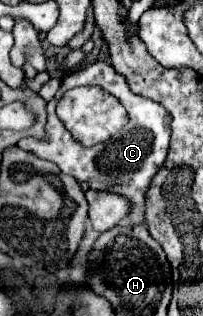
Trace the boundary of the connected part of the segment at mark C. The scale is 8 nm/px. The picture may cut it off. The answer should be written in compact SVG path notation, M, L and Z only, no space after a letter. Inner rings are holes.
M97 60L95 64L75 72L67 80L63 80L55 98L51 102L47 102L47 126L45 126L45 130L49 134L49 140L41 142L41 140L35 140L35 138L21 138L17 142L17 146L21 146L23 150L33 152L39 158L55 162L65 174L73 176L79 182L87 182L93 190L107 190L107 192L123 196L125 200L131 202L131 210L129 210L129 216L127 216L125 224L141 224L143 222L141 206L145 204L145 194L149 190L149 184L151 184L153 176L159 172L161 164L165 162L167 150L169 150L171 116L161 104L133 94L127 86L125 78L121 74L117 74L111 64ZM75 86L99 86L105 92L113 94L125 106L125 110L129 112L129 124L127 124L127 128L123 128L115 136L115 140L107 140L103 144L85 148L85 146L77 144L71 134L67 134L65 126L61 124L61 120L55 114L55 106L61 100L63 92L67 92Z

